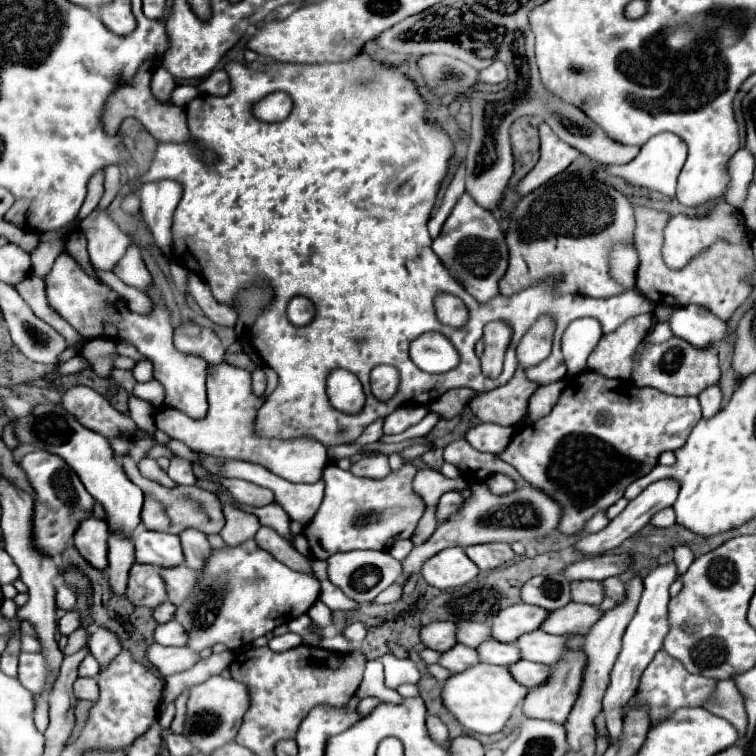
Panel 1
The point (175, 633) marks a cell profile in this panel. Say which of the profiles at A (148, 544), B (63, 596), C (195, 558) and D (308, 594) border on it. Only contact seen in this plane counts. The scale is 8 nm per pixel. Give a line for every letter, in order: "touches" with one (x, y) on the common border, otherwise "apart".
A: apart
B: apart
C: apart
D: touches (184, 629)

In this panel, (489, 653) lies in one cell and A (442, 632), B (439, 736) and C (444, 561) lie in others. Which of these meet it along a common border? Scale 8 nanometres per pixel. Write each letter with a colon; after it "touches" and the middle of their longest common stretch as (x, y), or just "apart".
A: apart
B: apart
C: apart

